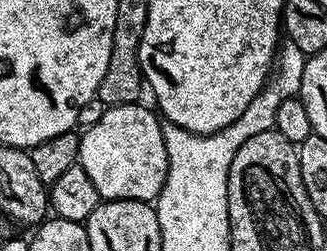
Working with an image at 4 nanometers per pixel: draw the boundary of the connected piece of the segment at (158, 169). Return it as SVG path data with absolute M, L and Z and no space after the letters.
M139 102L107 107L103 111L106 113L86 133L81 133L78 163L84 174L92 178L92 186L96 186L102 200L154 202L164 186L168 174L168 150L162 133L163 121L144 105Z

